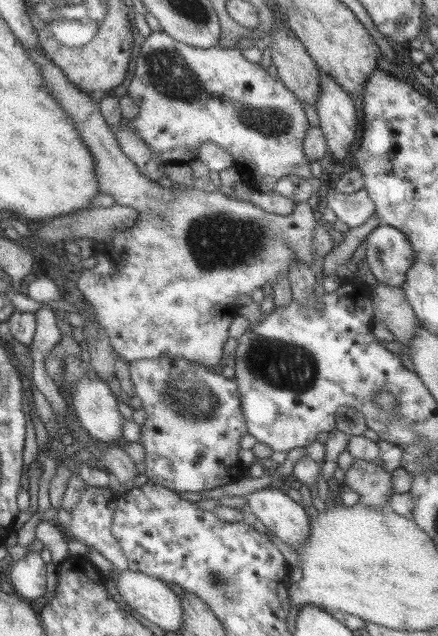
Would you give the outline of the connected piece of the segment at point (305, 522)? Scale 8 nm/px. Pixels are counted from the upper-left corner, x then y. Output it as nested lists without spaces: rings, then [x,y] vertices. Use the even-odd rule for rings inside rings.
[[[285,488],[255,490],[246,494],[245,507],[266,530],[291,549],[304,544],[310,531],[309,516],[303,507],[287,497]]]

